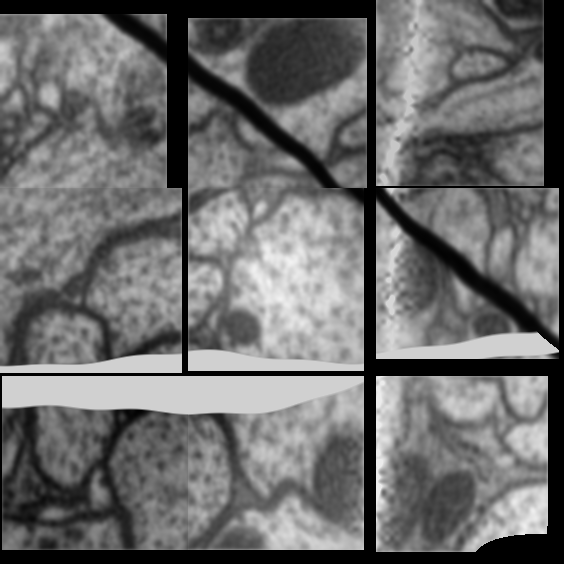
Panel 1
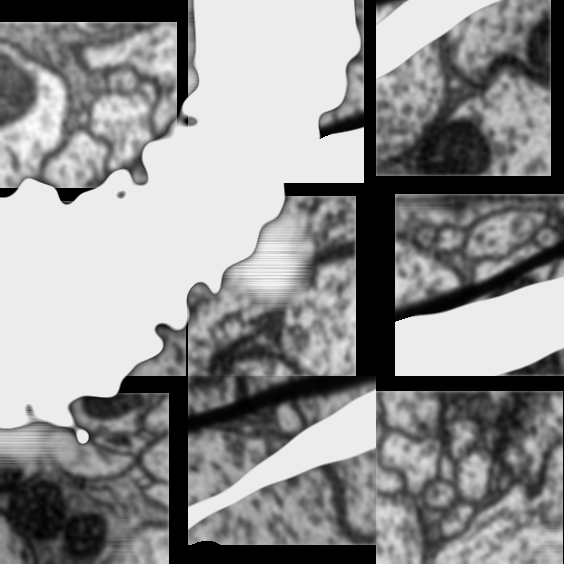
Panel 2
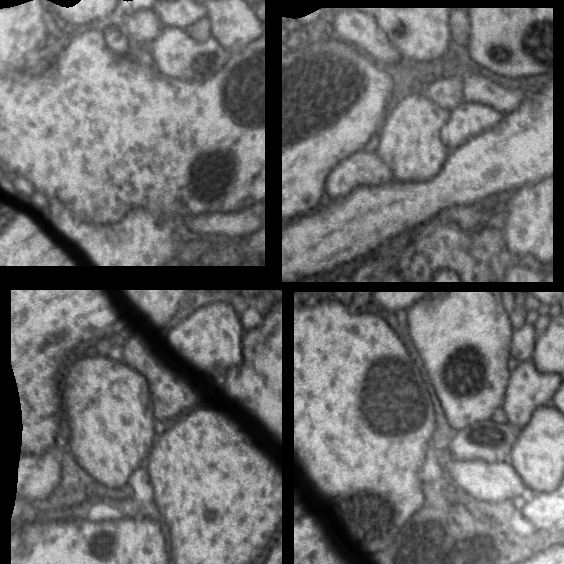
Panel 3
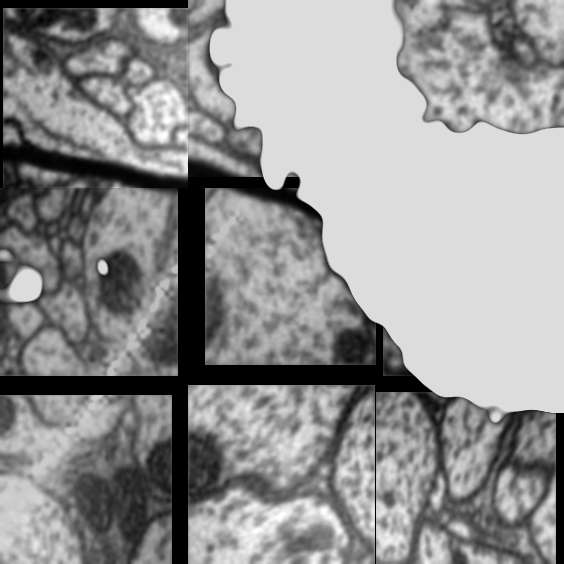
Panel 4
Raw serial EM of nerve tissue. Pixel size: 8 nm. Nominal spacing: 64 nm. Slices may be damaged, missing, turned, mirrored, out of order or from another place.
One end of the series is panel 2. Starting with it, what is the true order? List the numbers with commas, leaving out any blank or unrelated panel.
2, 1, 4, 3

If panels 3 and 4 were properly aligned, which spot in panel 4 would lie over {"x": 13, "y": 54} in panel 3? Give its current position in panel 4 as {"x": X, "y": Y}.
{"x": 546, "y": 33}

